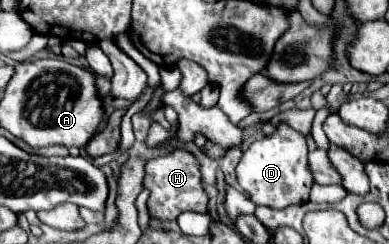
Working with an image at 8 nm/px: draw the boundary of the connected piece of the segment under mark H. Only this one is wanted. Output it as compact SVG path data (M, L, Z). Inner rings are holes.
M173 150L167 156L149 160L145 165L144 186L150 191L147 210L151 219L175 220L181 212L207 212L207 194L201 186L197 160L187 150Z

